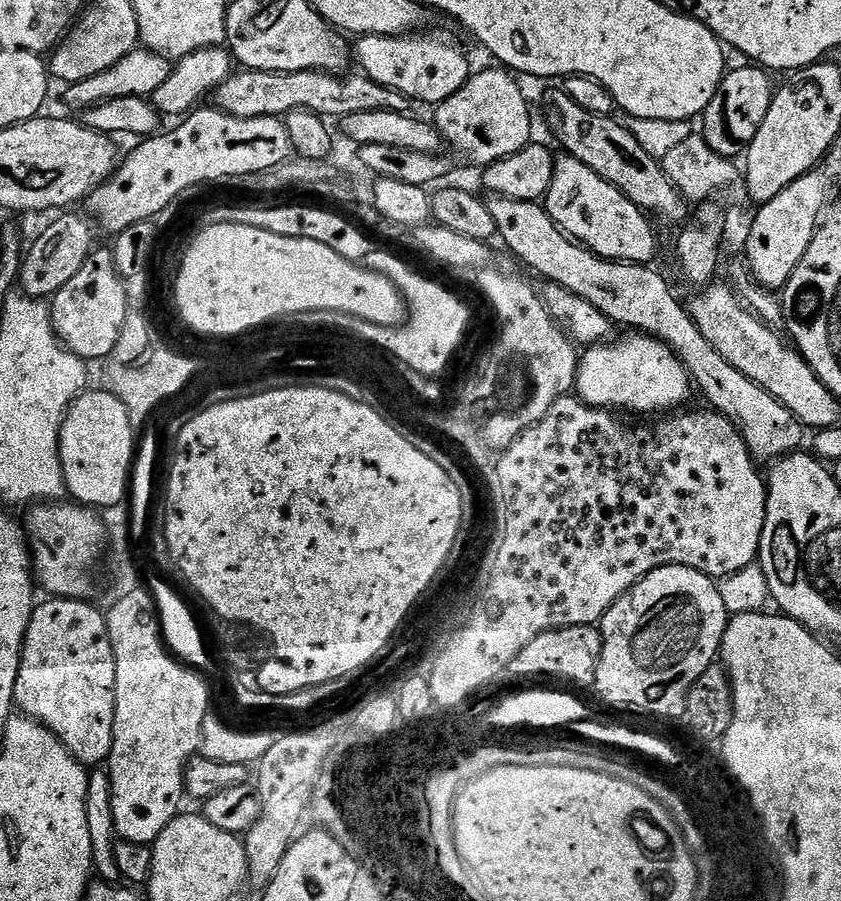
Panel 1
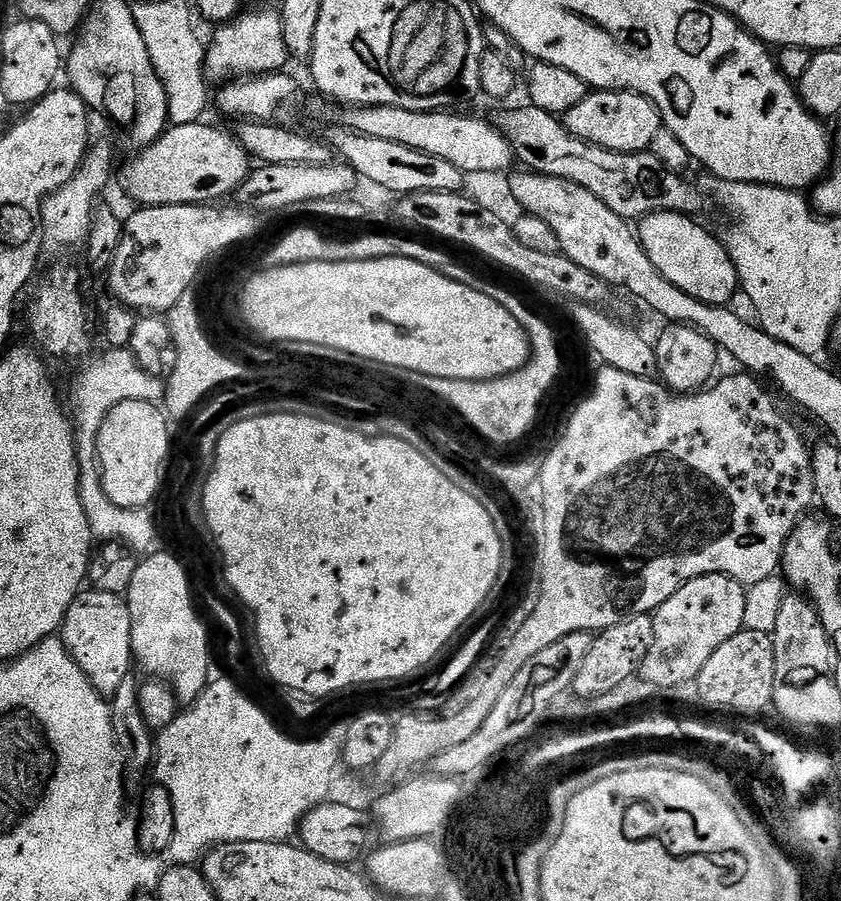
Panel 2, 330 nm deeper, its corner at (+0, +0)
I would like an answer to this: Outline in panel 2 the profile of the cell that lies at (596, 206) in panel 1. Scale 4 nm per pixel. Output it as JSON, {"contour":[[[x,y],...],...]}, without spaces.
{"contour":[[[655,212],[642,216],[638,221],[640,245],[646,250],[650,262],[654,262],[678,290],[686,290],[686,294],[702,298],[702,302],[731,305],[732,295],[738,292],[736,263],[724,248],[723,239],[719,235],[711,236],[696,222],[683,212]]]}

